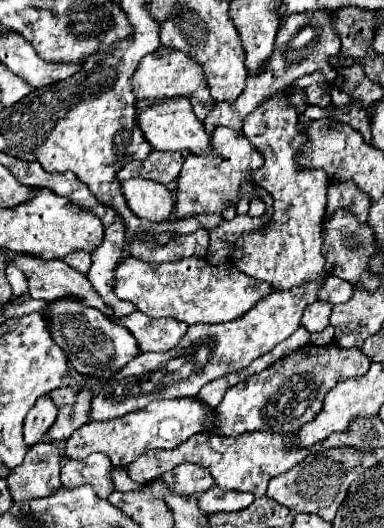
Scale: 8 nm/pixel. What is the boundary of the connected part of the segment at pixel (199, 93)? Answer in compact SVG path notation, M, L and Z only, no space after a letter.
M159 47L157 51L153 51L153 53L145 55L145 59L141 59L141 63L133 75L133 93L137 99L163 99L163 97L183 95L183 97L195 97L201 105L215 103L207 91L207 83L203 79L199 63L195 63L191 57L183 55L181 51L173 51L171 47Z

